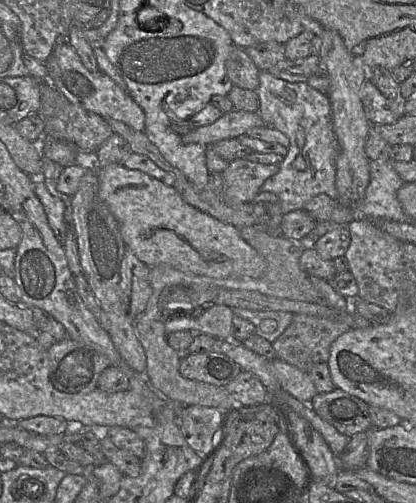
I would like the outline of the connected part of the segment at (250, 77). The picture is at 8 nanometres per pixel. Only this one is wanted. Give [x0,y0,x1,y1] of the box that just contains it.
[225,46,259,90]

